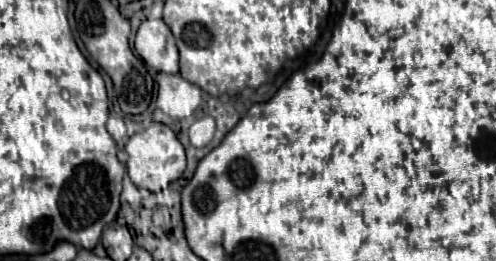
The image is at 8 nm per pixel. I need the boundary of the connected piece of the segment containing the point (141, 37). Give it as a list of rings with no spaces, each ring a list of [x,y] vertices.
[[[144,20],[136,32],[134,48],[146,66],[158,72],[178,74],[178,48],[164,20]]]

